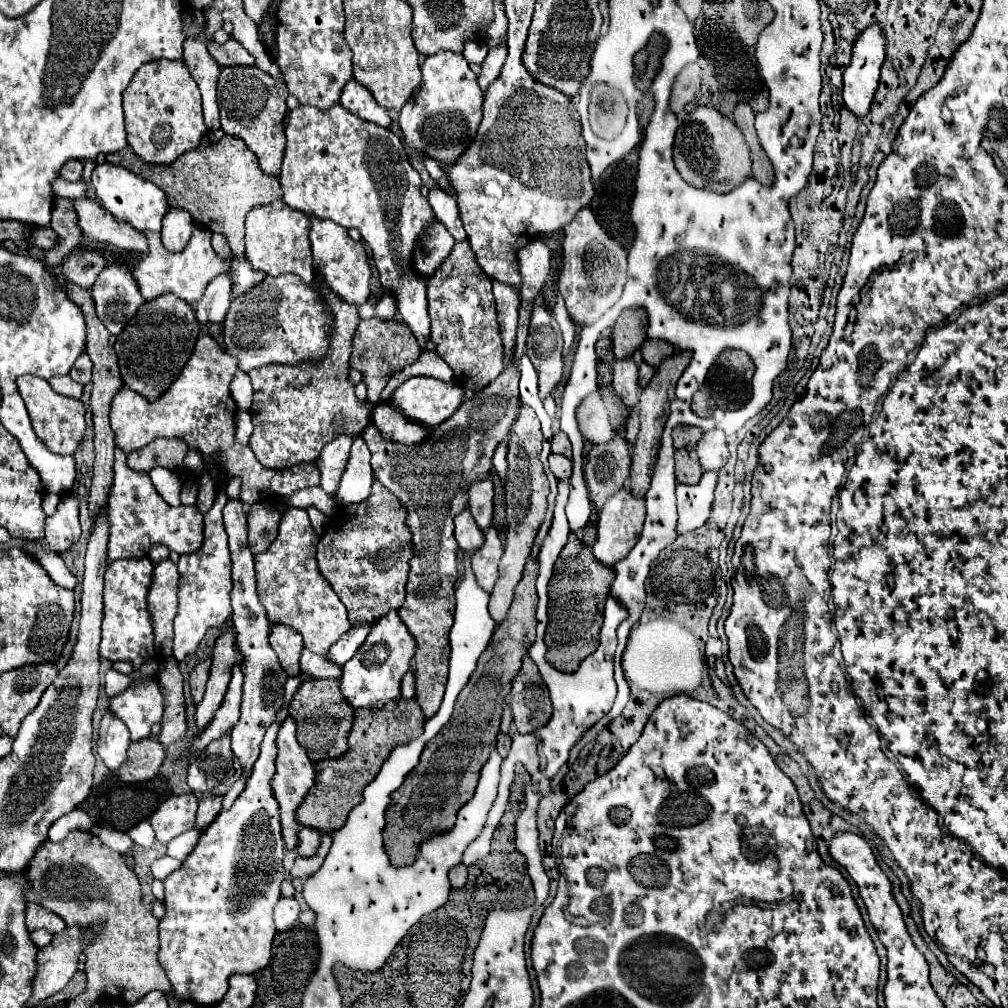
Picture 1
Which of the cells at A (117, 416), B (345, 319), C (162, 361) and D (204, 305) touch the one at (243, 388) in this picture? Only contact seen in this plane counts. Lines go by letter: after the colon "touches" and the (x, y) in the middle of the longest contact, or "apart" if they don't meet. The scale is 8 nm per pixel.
A: touches (233, 397)
B: touches (253, 391)
C: apart
D: apart

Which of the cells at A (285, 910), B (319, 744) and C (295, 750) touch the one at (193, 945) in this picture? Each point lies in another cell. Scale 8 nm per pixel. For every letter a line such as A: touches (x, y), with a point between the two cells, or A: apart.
A: touches (272, 915)
B: touches (293, 696)
C: touches (272, 786)

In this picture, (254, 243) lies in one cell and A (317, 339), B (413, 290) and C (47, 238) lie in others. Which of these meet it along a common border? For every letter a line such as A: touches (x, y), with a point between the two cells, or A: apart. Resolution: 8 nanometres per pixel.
A: touches (292, 273)
B: touches (295, 208)
C: apart

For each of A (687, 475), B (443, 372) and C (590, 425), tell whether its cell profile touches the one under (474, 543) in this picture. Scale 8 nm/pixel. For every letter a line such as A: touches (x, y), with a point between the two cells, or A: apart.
A: apart
B: apart
C: apart

